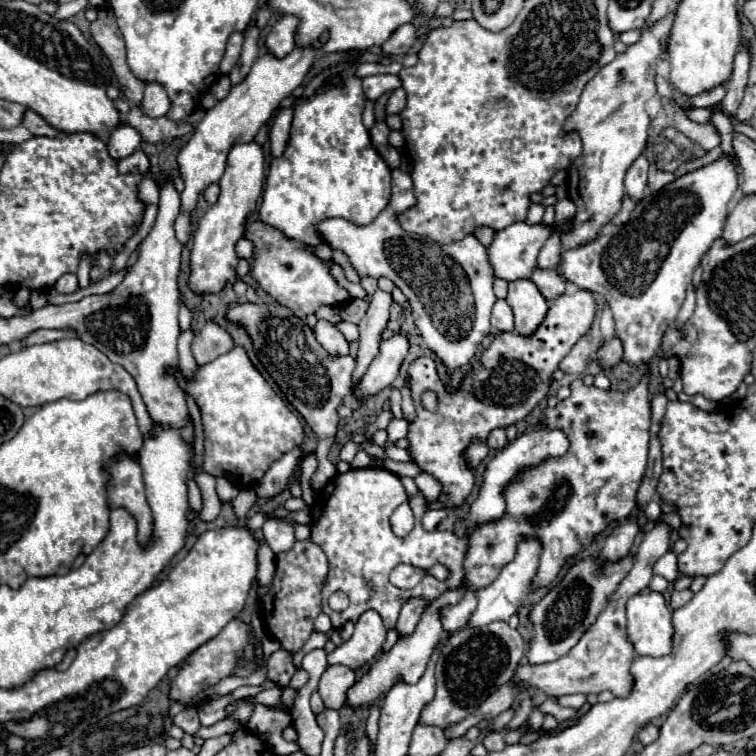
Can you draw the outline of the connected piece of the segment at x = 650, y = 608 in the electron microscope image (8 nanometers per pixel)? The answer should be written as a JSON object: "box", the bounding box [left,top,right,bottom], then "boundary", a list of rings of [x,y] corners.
{"box":[627,593,671,657],"boundary":[[[637,593],[627,601],[627,637],[637,655],[661,657],[671,651],[671,609],[661,593]]]}

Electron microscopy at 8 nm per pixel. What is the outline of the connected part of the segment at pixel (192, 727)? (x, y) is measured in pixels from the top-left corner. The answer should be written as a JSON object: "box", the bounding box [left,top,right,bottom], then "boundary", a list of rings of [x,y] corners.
{"box":[173,707,199,735],"boundary":[[[193,707],[193,709],[185,709],[185,711],[177,713],[177,715],[173,717],[173,723],[175,723],[175,725],[179,725],[179,727],[181,727],[185,733],[189,733],[189,735],[195,735],[195,733],[199,731],[197,709]]]}

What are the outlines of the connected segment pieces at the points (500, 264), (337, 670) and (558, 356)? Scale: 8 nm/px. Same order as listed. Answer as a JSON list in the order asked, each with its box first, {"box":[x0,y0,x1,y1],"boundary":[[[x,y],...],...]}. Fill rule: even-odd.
[{"box":[489,221,553,281],"boundary":[[[517,221],[499,231],[489,245],[489,261],[495,277],[507,281],[531,277],[537,267],[537,255],[553,231],[553,225],[529,225],[525,221]]]},{"box":[319,665,355,709],"boundary":[[[331,665],[319,679],[319,695],[327,709],[341,709],[345,703],[345,691],[353,685],[355,673],[345,665]]]},{"box":[407,291,595,509],"boundary":[[[575,291],[573,295],[563,293],[549,305],[543,323],[531,335],[519,335],[517,331],[497,333],[455,393],[447,391],[431,357],[419,357],[411,363],[411,397],[417,417],[409,423],[407,451],[411,461],[441,485],[439,499],[427,501],[427,509],[451,509],[465,503],[475,483],[475,469],[465,465],[465,451],[471,443],[483,443],[493,429],[505,429],[525,419],[533,407],[547,397],[553,373],[577,339],[589,331],[593,315],[595,299],[589,291]],[[427,389],[439,395],[439,409],[435,413],[421,407],[421,393]]]}]

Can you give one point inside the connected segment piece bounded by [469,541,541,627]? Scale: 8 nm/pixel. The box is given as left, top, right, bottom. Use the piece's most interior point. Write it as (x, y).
(499, 601)

